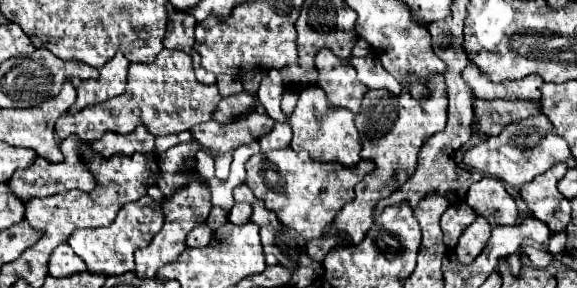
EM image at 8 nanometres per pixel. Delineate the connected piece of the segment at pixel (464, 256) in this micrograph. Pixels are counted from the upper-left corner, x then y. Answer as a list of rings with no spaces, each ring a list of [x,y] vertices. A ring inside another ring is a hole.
[[[476,219],[472,225],[468,225],[464,229],[464,233],[460,235],[460,241],[456,245],[456,255],[458,255],[458,261],[460,263],[472,263],[478,253],[482,251],[482,247],[486,245],[486,241],[490,239],[490,233],[492,233],[492,227],[490,223],[486,223],[486,219]]]

